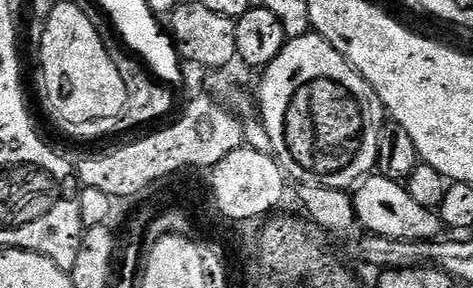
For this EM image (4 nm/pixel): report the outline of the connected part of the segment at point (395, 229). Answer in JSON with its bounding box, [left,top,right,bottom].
[354,176,442,241]

